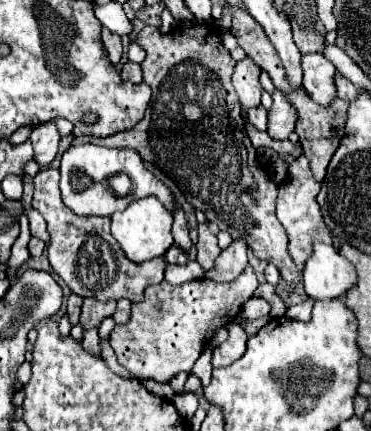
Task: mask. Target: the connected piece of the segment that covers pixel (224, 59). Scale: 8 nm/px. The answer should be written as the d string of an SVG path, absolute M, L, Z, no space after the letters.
M196 24L196 28L194 28L194 26L182 26L182 28L178 28L178 30L170 32L170 34L162 34L156 26L144 26L144 28L142 28L142 32L136 36L136 44L138 44L138 46L142 46L142 48L146 50L146 60L142 62L142 72L144 72L144 82L152 88L152 100L150 100L150 104L148 104L146 116L144 116L144 118L142 118L134 128L130 128L128 132L120 132L120 134L114 134L114 136L108 136L108 138L78 136L78 138L74 138L74 142L72 142L72 144L92 142L92 144L108 146L108 148L110 148L110 146L112 146L112 148L114 148L114 146L120 146L120 148L134 148L134 150L138 150L138 154L142 156L142 160L144 160L144 162L154 164L154 166L156 166L158 170L162 170L168 178L176 180L176 184L178 184L178 188L184 192L186 200L188 200L196 210L206 212L206 220L208 220L208 222L214 222L220 230L228 230L228 232L232 234L232 238L234 238L234 240L236 240L236 238L244 238L244 240L248 242L248 246L252 248L254 256L258 256L258 258L262 258L262 260L272 262L272 264L280 270L282 280L284 280L288 286L296 284L296 282L300 280L300 274L298 274L298 268L296 268L296 264L292 262L292 258L290 258L290 254L288 254L288 238L286 238L286 232L284 232L282 224L278 222L278 218L276 218L276 214L274 214L276 184L274 184L274 182L270 182L268 174L258 166L256 150L254 150L254 146L252 146L252 142L250 142L250 138L248 138L246 124L244 124L244 118L242 118L242 114L240 114L240 102L238 102L238 96L236 96L236 92L234 92L234 88L232 88L232 82L230 82L230 76L232 76L232 70L234 70L236 62L232 60L230 50L222 44L222 40L220 40L220 32L218 32L216 28L208 28L208 26L204 26L204 24Z

